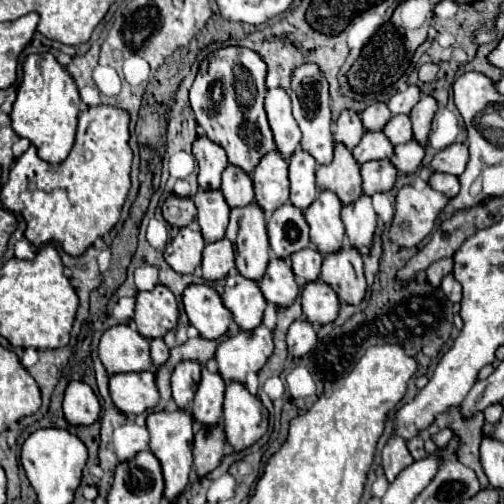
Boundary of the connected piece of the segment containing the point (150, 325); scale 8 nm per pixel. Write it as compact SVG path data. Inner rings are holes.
M157 285L153 291L137 293L133 321L143 337L147 339L165 337L165 333L177 327L179 321L177 317L179 311L175 295L165 285Z

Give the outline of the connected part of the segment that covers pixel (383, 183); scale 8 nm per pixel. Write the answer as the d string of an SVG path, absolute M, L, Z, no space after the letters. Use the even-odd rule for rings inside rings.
M369 161L361 167L361 177L363 177L363 193L373 197L375 193L385 193L391 191L397 179L397 169L391 165L391 161Z

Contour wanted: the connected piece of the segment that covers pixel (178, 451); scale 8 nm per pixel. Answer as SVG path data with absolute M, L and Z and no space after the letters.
M175 409L173 413L167 413L167 411L151 413L147 417L147 431L151 437L149 449L159 459L161 469L163 469L163 481L165 481L163 497L169 503L177 503L177 495L181 495L181 491L185 491L185 487L189 485L189 473L191 473L191 465L193 465L193 455L191 455L193 417L181 409Z

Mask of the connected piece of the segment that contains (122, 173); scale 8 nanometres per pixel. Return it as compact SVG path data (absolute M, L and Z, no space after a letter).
M113 105L89 107L79 115L77 139L69 157L59 165L51 165L41 161L37 149L31 145L11 167L9 181L1 189L1 201L9 211L21 213L25 217L27 221L25 237L33 245L39 247L49 241L59 243L65 253L79 257L87 251L87 247L93 245L97 237L103 237L119 221L125 197L131 189L131 161L133 151L129 147L129 113Z

